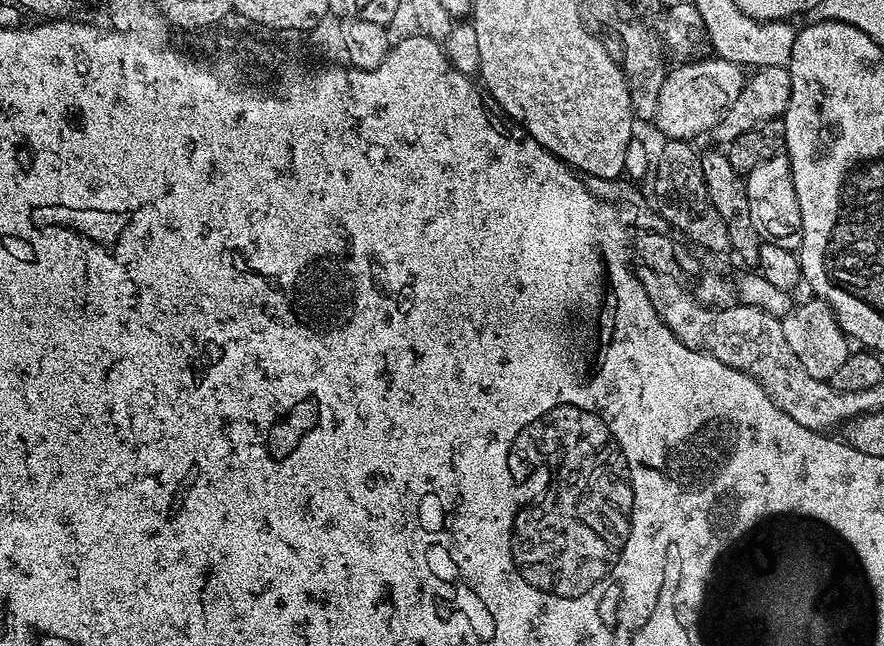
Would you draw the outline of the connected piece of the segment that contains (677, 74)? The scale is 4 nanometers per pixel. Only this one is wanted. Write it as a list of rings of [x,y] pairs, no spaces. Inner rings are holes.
[[[711,58],[712,60],[693,59],[680,62],[676,69],[664,77],[662,86],[656,95],[656,114],[654,125],[661,132],[661,137],[669,140],[695,141],[695,136],[711,133],[717,122],[726,114],[726,110],[738,98],[744,89],[746,72],[739,64],[732,61]]]

